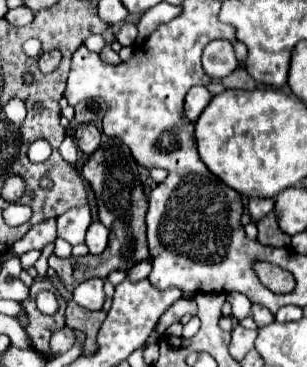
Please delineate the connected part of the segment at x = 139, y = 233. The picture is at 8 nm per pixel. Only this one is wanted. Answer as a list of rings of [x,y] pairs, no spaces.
[[[95,150],[81,168],[83,178],[91,184],[95,198],[97,198],[97,208],[99,208],[99,220],[109,226],[111,236],[105,252],[93,256],[69,256],[63,266],[69,266],[65,270],[69,272],[59,272],[61,282],[65,288],[73,290],[77,284],[91,280],[91,278],[105,278],[113,270],[129,270],[135,262],[141,262],[149,258],[149,248],[147,248],[147,238],[145,238],[145,212],[147,212],[147,198],[143,194],[143,186],[139,180],[137,164],[127,150]]]

